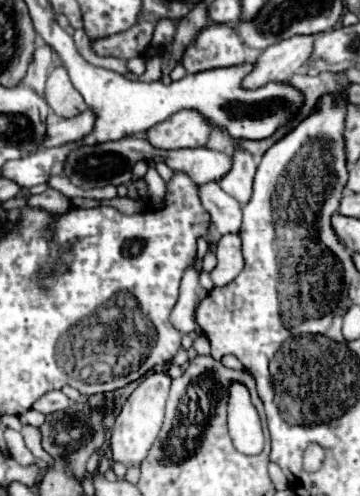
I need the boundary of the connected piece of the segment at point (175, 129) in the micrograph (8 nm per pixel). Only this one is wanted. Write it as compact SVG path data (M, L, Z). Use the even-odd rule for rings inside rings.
M178 111L178 115L150 127L150 131L146 131L146 139L156 149L204 147L210 131L210 123L206 123L198 111Z

